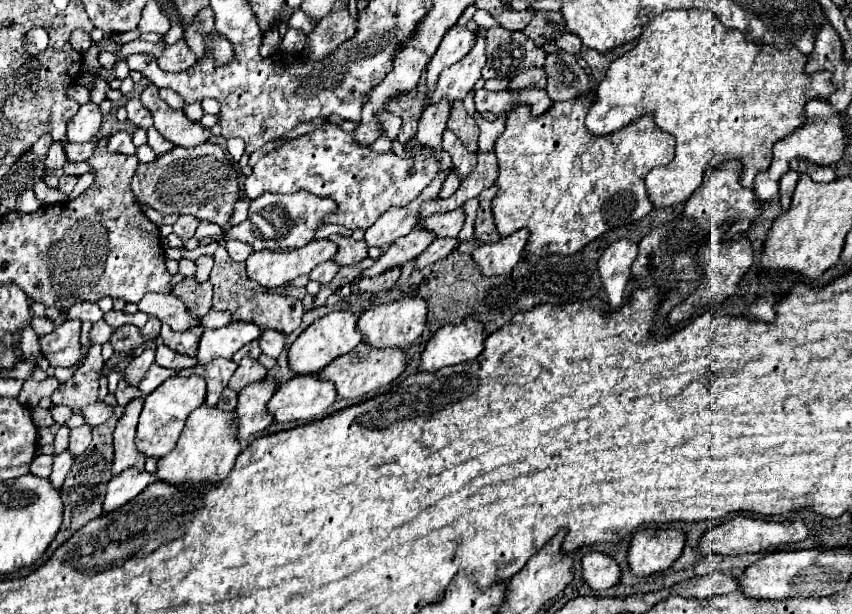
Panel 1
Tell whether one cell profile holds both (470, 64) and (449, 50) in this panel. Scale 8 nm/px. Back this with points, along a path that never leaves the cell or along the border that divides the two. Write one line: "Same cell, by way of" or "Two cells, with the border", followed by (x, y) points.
Two cells, with the border (429, 94), (435, 89), (442, 70), (462, 60), (476, 45), (477, 34)

